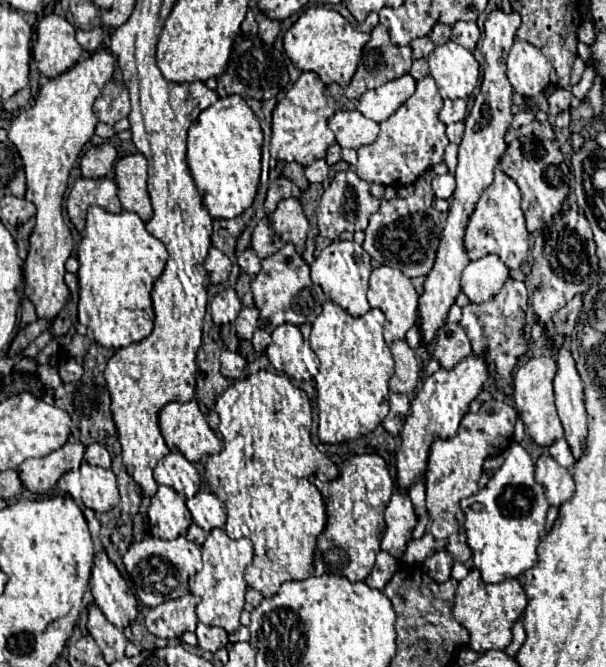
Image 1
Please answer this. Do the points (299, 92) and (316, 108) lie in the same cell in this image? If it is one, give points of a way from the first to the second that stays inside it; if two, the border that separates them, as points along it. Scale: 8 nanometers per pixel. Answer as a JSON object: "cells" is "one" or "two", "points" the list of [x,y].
{"cells":"one","points":[[310,106]]}

